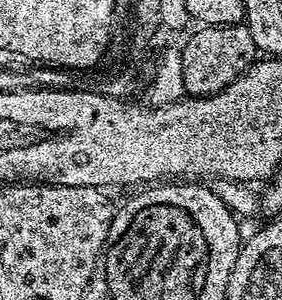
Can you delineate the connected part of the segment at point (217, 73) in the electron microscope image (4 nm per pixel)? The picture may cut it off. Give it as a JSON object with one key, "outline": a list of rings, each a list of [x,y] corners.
{"outline":[[[246,24],[237,26],[203,26],[181,46],[184,88],[188,95],[208,98],[221,92],[233,80],[237,80],[256,61],[257,51],[253,44],[253,32]]]}

